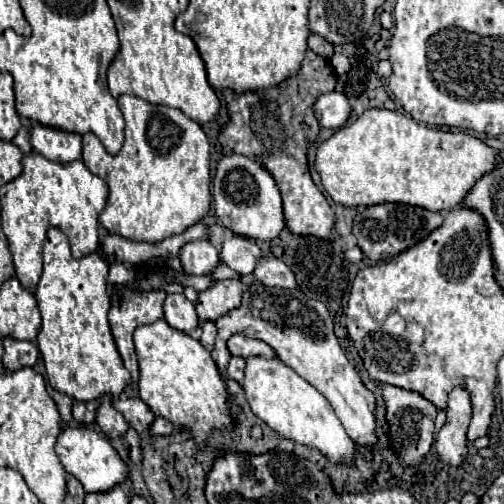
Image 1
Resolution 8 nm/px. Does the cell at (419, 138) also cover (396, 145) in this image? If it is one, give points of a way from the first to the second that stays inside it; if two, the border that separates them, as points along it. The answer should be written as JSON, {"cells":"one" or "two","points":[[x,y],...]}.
{"cells":"one","points":[[408,141]]}

